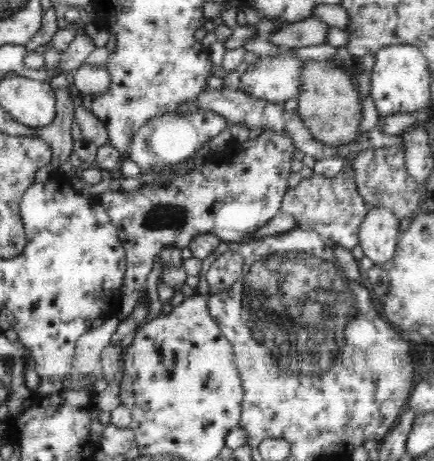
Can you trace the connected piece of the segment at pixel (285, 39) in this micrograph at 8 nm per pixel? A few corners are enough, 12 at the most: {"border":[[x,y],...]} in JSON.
{"border":[[310,16],[267,39],[282,49],[326,44],[329,25]]}

